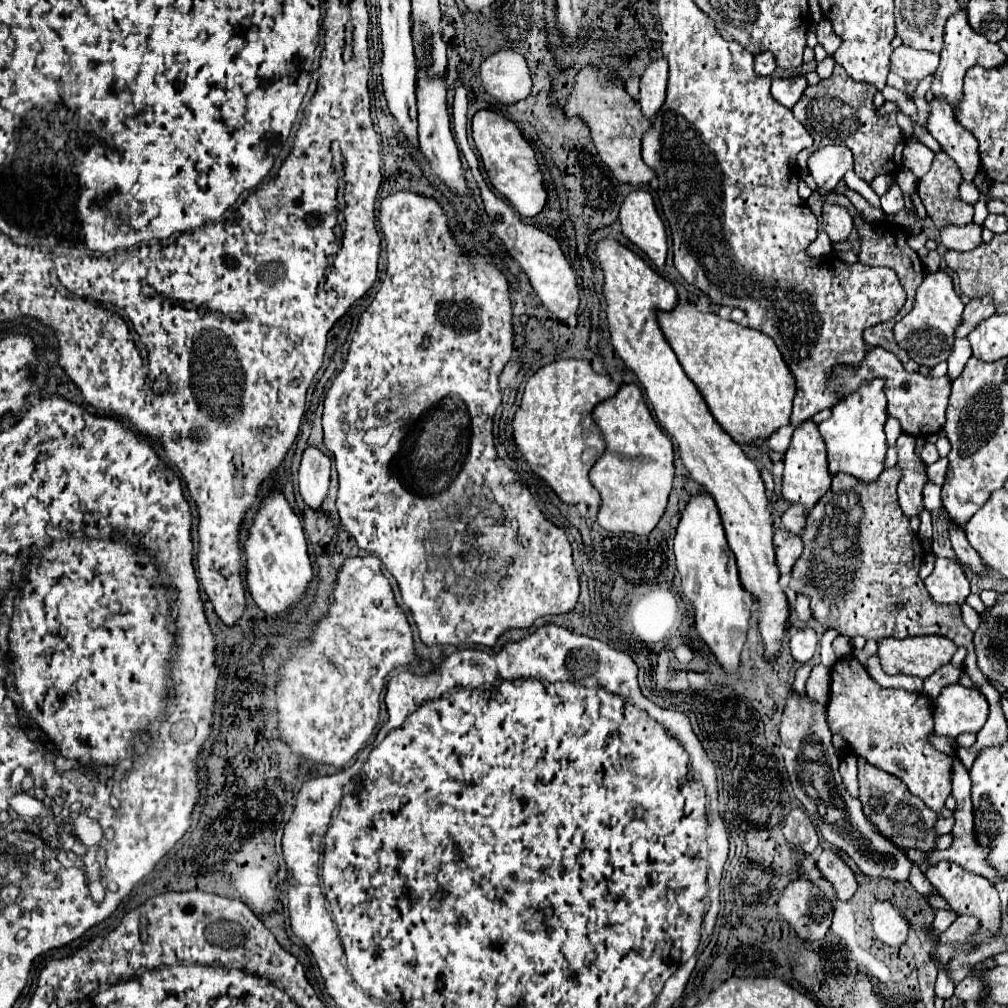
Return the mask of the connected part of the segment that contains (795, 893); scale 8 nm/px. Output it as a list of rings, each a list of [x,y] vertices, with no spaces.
[[[801,876],[783,890],[779,914],[791,924],[799,938],[813,942],[821,940],[829,932],[833,908],[825,894]]]

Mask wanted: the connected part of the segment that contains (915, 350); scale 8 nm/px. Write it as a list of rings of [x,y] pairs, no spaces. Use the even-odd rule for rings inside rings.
[[[945,270],[929,272],[925,274],[921,286],[917,288],[913,310],[893,326],[895,340],[909,354],[911,360],[915,360],[921,366],[933,368],[937,362],[947,360],[953,348],[953,332],[955,326],[961,322],[961,314],[963,314],[963,302],[953,290],[951,276]]]

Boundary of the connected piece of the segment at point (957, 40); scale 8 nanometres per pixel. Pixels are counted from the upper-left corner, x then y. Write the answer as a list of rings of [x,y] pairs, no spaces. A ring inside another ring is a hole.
[[[961,10],[957,14],[953,14],[945,24],[945,44],[943,44],[943,50],[941,50],[941,64],[933,74],[931,94],[935,98],[949,100],[949,106],[951,106],[953,114],[957,114],[957,106],[961,104],[961,94],[963,94],[963,76],[965,76],[965,72],[975,64],[981,64],[985,68],[995,68],[995,66],[1003,64],[1005,60],[1007,60],[1007,56],[999,50],[997,44],[991,44],[981,34],[973,32],[973,28],[967,22],[965,10]]]

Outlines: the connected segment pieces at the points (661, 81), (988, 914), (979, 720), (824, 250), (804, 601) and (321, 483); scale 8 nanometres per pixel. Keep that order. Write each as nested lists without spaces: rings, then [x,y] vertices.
[[[659,58],[647,66],[647,70],[641,76],[641,96],[639,96],[639,106],[645,118],[653,118],[667,94],[667,62],[665,58]]]
[[[939,862],[937,866],[921,866],[921,870],[927,876],[927,880],[939,890],[939,894],[947,900],[947,904],[951,906],[951,910],[957,916],[963,916],[963,914],[975,916],[983,930],[987,930],[993,936],[999,934],[999,930],[1001,930],[999,892],[987,878],[981,878],[979,874],[973,874],[957,864],[951,864],[951,862]]]
[[[961,684],[945,686],[933,704],[935,734],[957,738],[959,734],[979,732],[987,722],[989,704],[975,688]]]
[[[819,232],[817,240],[811,242],[811,246],[807,248],[807,254],[811,258],[819,258],[819,256],[827,256],[831,252],[831,244],[829,244],[829,236],[825,232]]]
[[[799,594],[797,596],[797,602],[795,602],[795,614],[801,622],[809,622],[811,620],[811,610],[809,610],[809,598],[805,598],[805,594]]]
[[[307,446],[303,450],[299,466],[299,490],[309,508],[321,506],[329,488],[329,476],[331,476],[329,456],[321,452],[317,446]]]

